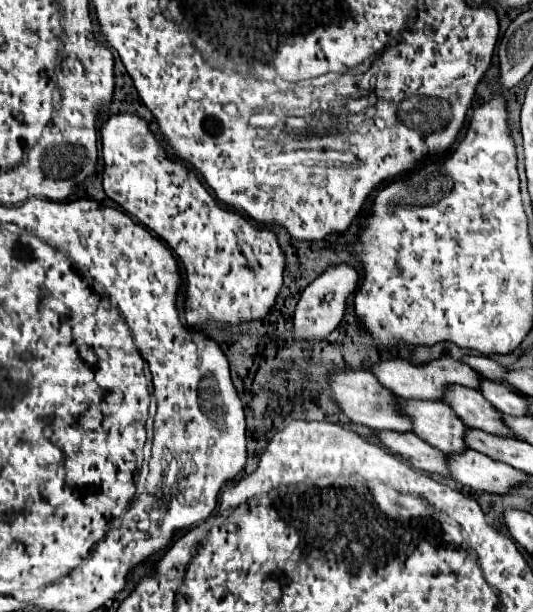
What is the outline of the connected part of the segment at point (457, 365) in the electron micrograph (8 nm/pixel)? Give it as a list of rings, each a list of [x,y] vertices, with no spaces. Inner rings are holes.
[[[389,357],[383,359],[379,363],[375,363],[369,369],[379,383],[383,383],[383,387],[391,389],[393,393],[407,397],[407,399],[423,399],[423,401],[439,401],[441,393],[445,389],[445,385],[449,383],[457,383],[463,387],[471,387],[477,389],[479,387],[479,373],[475,373],[469,365],[455,361],[451,357],[441,357],[429,363],[411,363],[409,359],[401,359],[401,357]]]

